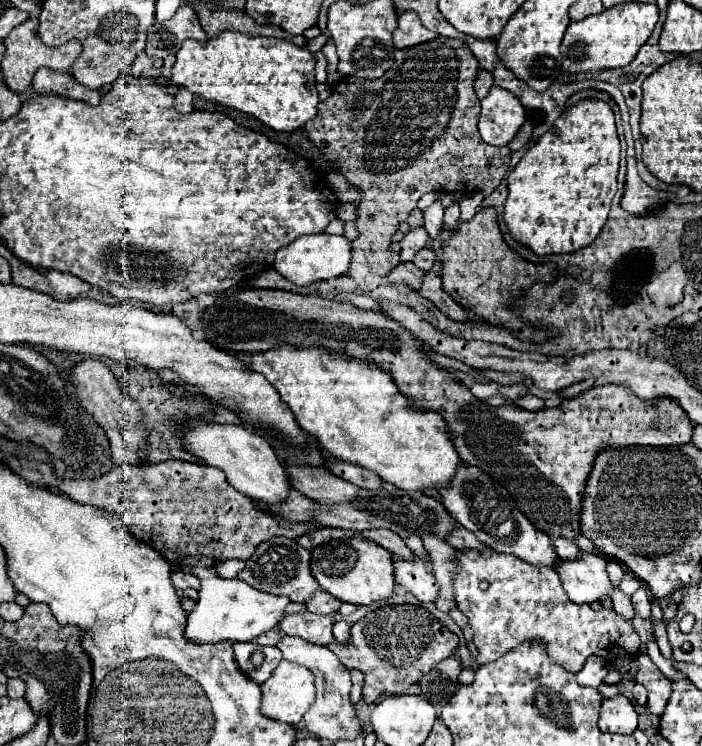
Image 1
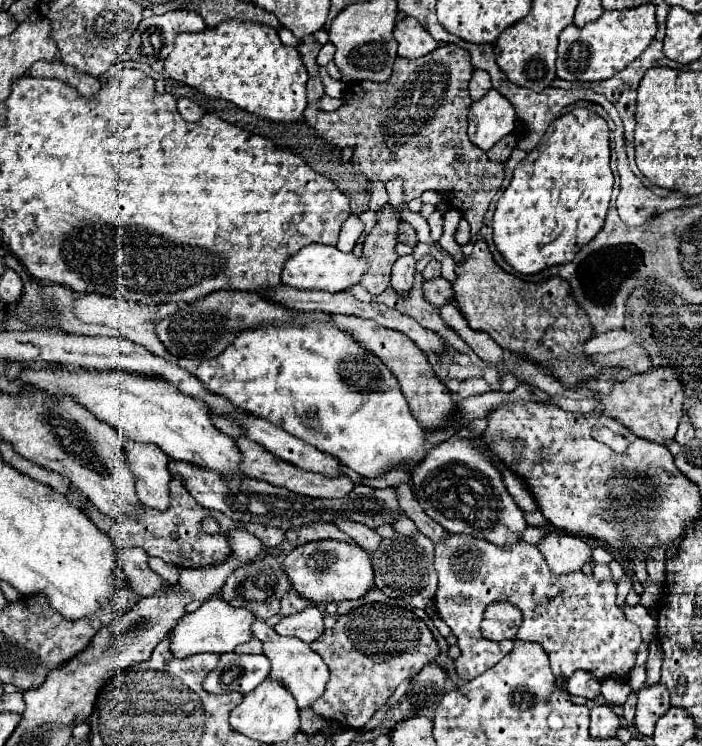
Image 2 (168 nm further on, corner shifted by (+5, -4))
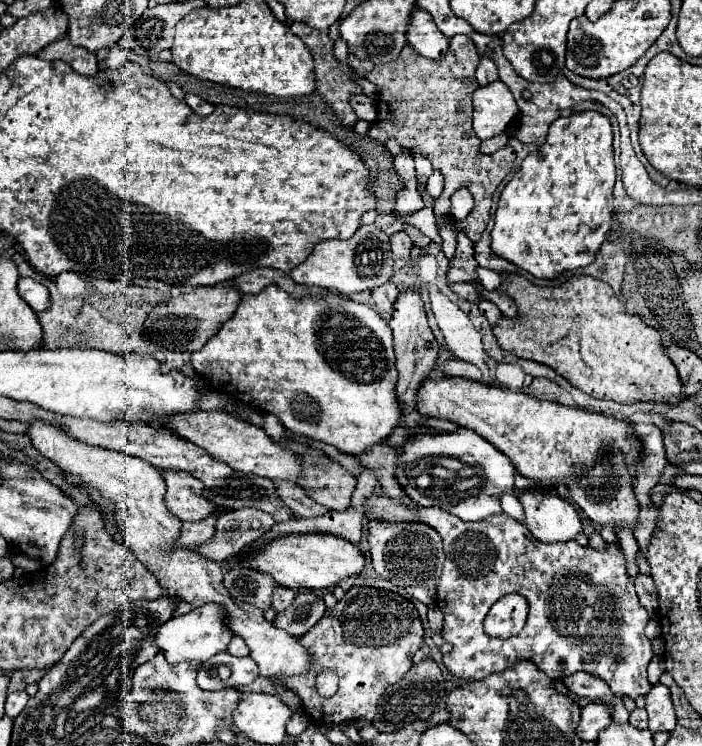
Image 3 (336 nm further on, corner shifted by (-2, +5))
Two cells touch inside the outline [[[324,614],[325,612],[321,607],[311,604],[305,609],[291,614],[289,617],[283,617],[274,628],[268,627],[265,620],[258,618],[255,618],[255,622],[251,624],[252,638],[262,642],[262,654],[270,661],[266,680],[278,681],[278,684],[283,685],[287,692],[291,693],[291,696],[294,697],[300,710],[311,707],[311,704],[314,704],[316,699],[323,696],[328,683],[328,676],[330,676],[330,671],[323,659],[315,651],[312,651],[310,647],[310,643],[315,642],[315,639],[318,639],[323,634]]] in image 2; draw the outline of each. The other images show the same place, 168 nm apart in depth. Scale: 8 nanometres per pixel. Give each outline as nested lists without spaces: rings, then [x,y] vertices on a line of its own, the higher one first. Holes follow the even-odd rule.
[[[311,604],[289,617],[283,617],[274,630],[281,636],[295,637],[310,644],[323,634],[324,614],[321,607]]]
[[[258,618],[251,624],[251,634],[252,638],[262,642],[262,654],[270,661],[266,680],[278,681],[283,685],[300,710],[311,707],[316,699],[323,696],[330,671],[320,655],[311,650],[310,644],[295,637],[281,636],[274,628],[268,627],[265,620]]]

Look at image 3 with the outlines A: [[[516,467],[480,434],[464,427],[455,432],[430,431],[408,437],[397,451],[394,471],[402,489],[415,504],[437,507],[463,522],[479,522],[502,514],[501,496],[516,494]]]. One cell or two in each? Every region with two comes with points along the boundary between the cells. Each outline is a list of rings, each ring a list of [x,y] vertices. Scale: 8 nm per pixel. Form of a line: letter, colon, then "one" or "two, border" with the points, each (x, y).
A: one

